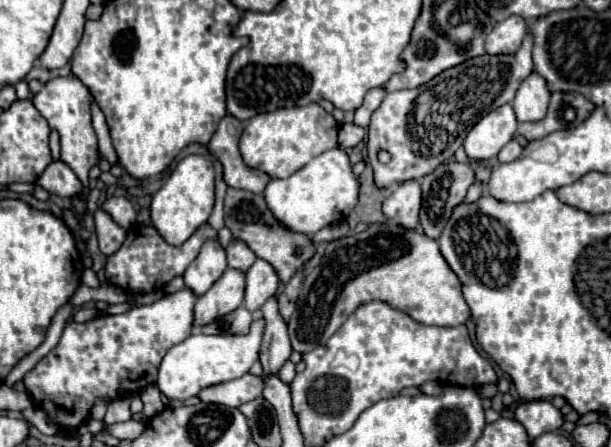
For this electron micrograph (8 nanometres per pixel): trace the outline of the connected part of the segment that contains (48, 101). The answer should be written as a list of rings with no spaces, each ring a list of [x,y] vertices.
[[[54,77],[44,83],[40,93],[32,97],[34,107],[42,113],[42,117],[48,121],[50,129],[56,129],[60,135],[60,159],[76,173],[76,177],[88,187],[88,171],[100,163],[98,153],[98,139],[96,131],[92,127],[92,103],[94,97],[90,89],[78,79],[78,77]]]

